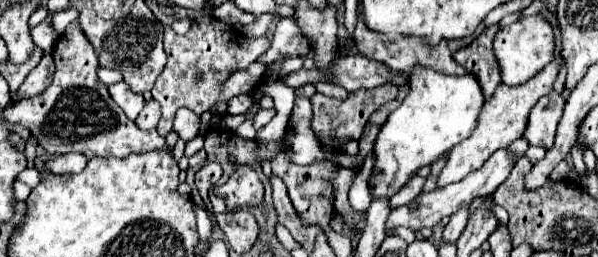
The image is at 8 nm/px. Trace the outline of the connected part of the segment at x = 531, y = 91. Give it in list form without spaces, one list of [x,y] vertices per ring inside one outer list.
[[[556,57],[552,63],[548,63],[540,73],[536,73],[536,77],[528,79],[524,85],[504,85],[504,83],[500,83],[496,87],[494,95],[490,99],[486,99],[488,103],[484,105],[484,109],[480,113],[480,121],[478,121],[476,131],[450,151],[450,159],[448,159],[446,167],[442,169],[442,173],[438,177],[438,187],[444,187],[444,185],[450,185],[450,183],[456,183],[456,181],[464,179],[472,169],[478,169],[480,165],[484,165],[484,161],[496,149],[508,147],[514,139],[522,137],[522,133],[526,129],[530,109],[534,107],[534,103],[542,95],[552,93],[552,85],[558,79],[558,73],[560,73],[562,65],[564,65],[564,59]]]

